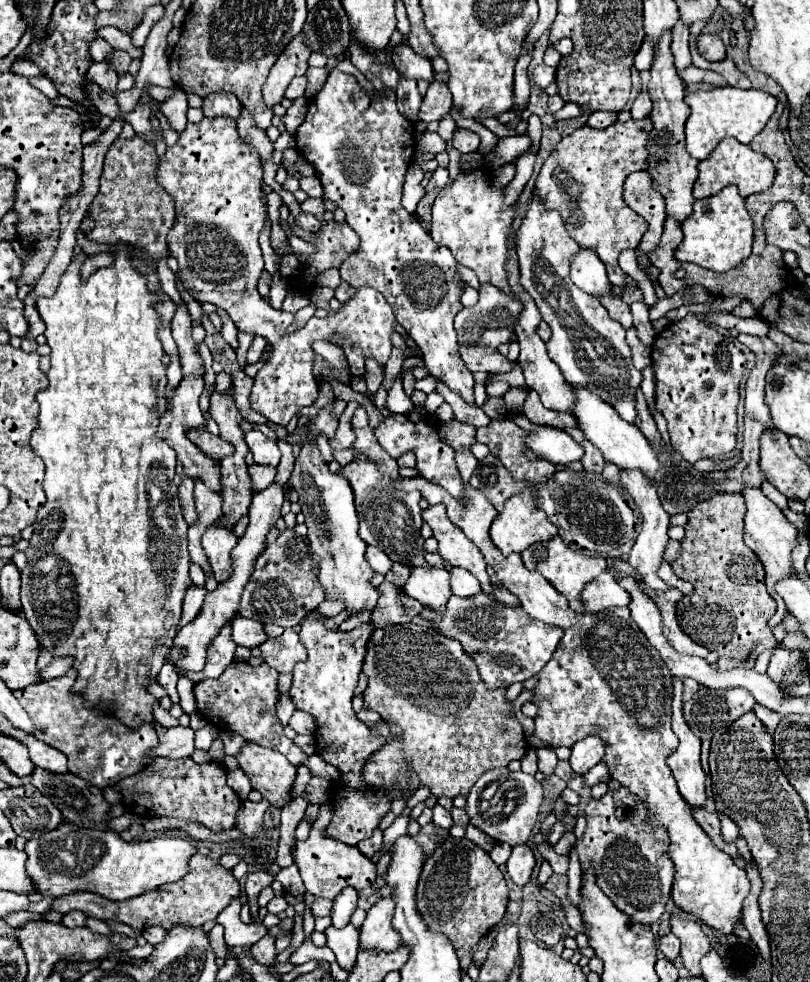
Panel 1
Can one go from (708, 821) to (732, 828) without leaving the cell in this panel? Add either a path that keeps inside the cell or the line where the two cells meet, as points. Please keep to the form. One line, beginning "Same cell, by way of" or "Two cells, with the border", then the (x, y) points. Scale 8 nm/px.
Two cells, with the border (719, 814), (719, 818), (721, 821), (721, 832), (724, 841), (735, 842)

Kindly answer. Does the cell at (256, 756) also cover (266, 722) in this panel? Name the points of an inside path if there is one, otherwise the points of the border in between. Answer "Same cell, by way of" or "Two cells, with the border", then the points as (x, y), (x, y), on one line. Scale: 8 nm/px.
Two cells, with the border (246, 741), (257, 743), (262, 747), (273, 749), (285, 755), (288, 761), (297, 768)

